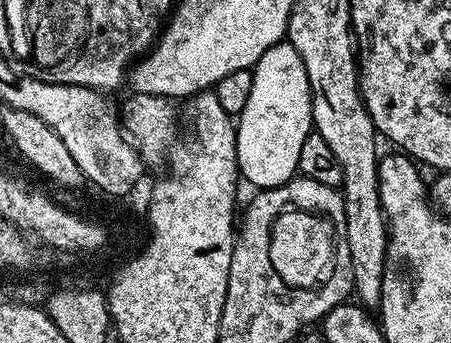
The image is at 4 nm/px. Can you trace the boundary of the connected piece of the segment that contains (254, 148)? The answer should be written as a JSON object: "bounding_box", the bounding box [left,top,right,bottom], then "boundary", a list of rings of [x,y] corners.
{"bounding_box":[236,41,314,189],"boundary":[[[287,41],[269,47],[263,57],[259,57],[257,64],[251,69],[253,80],[251,81],[251,98],[248,99],[243,113],[236,120],[237,128],[237,170],[240,178],[245,179],[253,186],[253,189],[278,187],[287,181],[285,175],[285,139],[300,141],[309,136],[314,130],[313,110],[311,109],[311,97],[309,96],[309,82],[307,81],[307,69],[303,69],[303,61],[299,53]]]}

